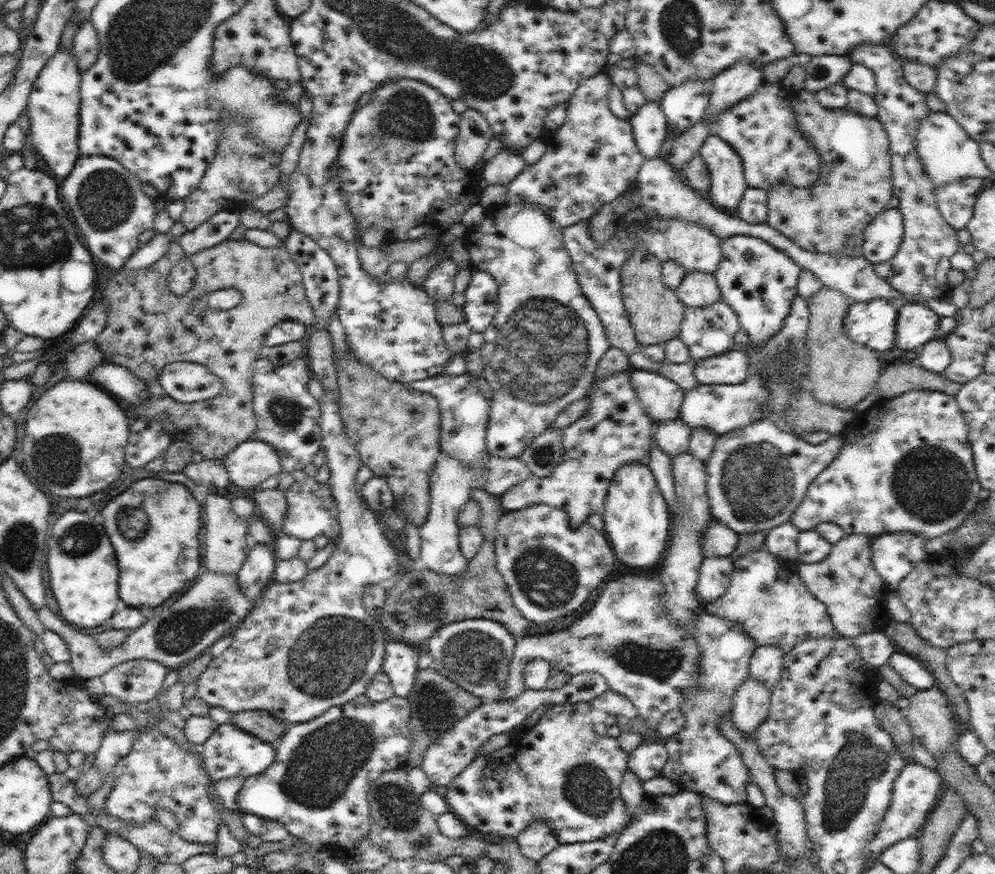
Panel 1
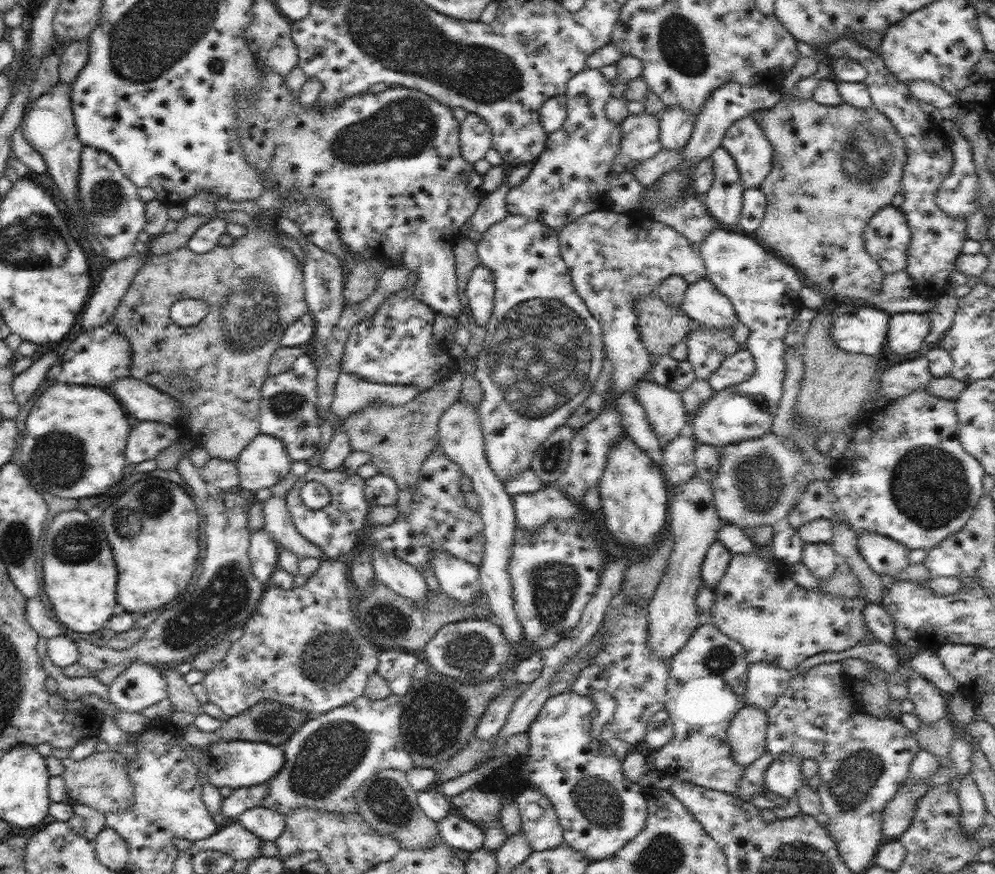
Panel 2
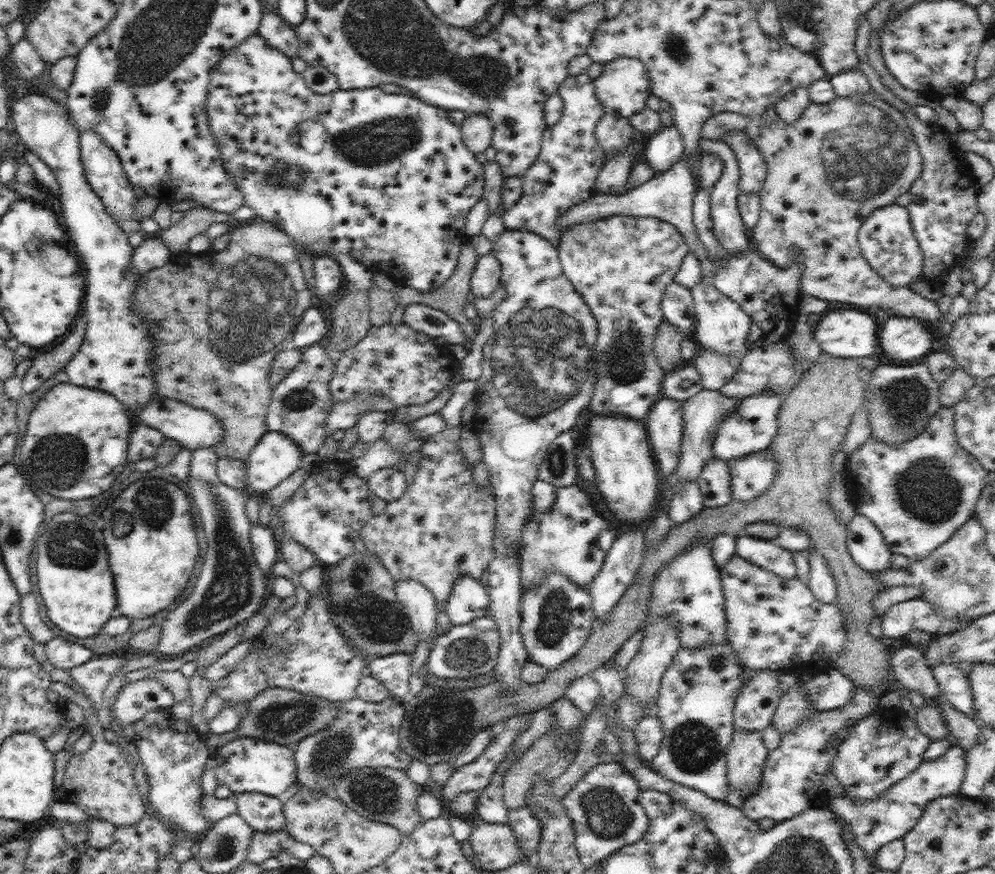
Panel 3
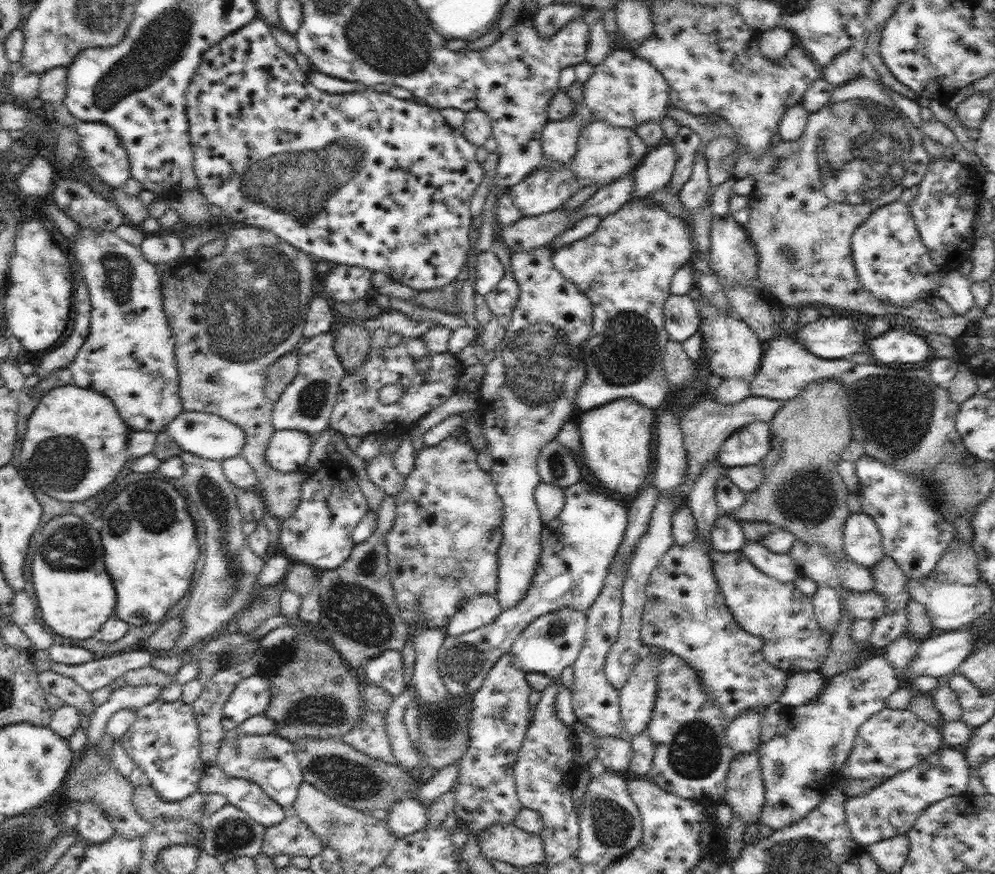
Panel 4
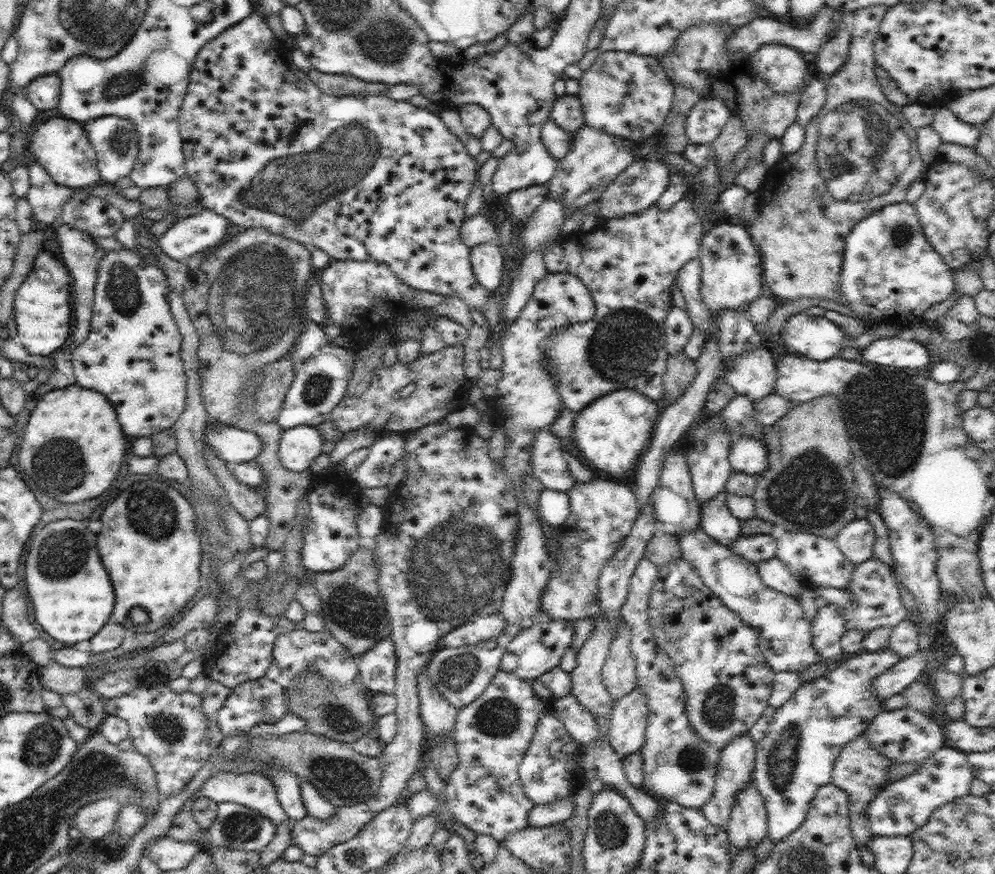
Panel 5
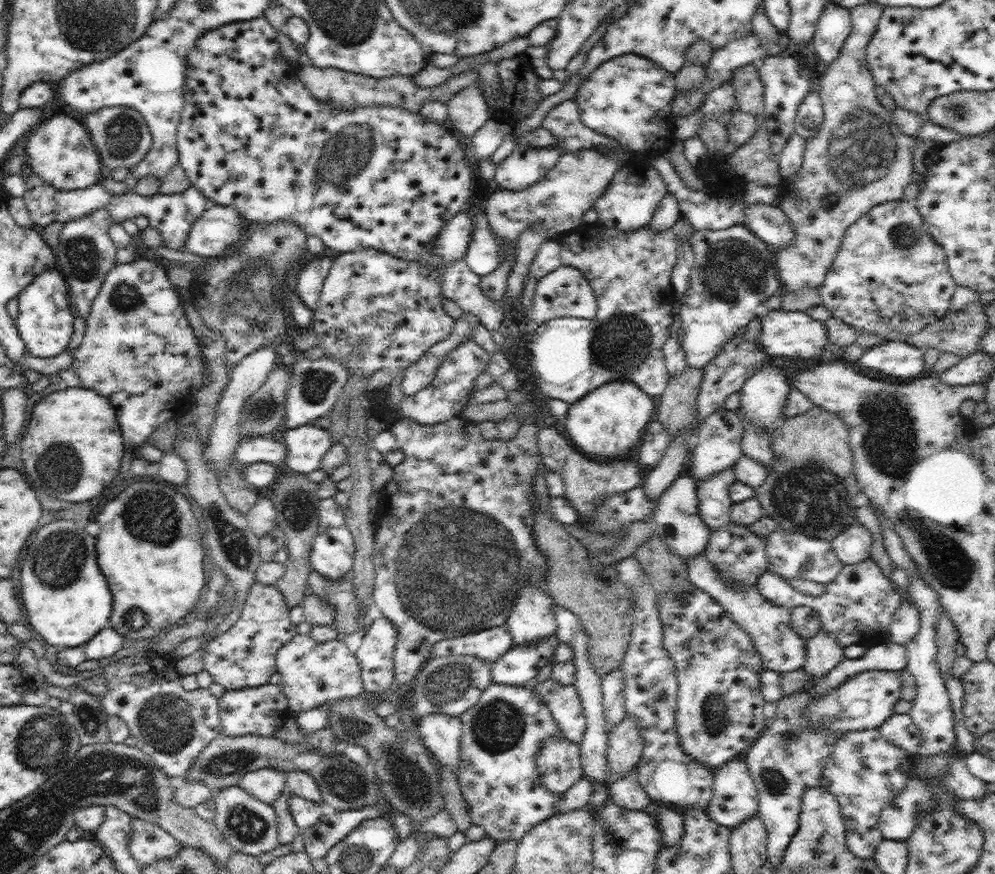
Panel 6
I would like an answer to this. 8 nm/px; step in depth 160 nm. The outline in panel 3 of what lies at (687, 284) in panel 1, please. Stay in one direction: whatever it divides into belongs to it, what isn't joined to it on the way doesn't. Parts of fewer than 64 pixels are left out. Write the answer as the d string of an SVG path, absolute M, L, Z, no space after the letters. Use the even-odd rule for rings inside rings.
M701 281L691 289L691 294L696 318L693 339L701 348L741 359L752 347L748 344L748 338L753 324L748 314L744 313L737 302L718 291L711 282Z

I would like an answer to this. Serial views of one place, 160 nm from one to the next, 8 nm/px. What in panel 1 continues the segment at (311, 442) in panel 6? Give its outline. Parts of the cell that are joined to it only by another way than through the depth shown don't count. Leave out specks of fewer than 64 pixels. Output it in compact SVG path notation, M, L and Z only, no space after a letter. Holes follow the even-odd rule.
M258 438L241 442L222 462L231 483L251 492L264 480L283 472L276 449Z

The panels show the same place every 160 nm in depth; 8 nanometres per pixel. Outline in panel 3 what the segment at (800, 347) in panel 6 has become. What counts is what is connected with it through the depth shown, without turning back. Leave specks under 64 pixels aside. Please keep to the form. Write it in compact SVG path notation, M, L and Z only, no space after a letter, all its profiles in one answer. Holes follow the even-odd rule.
M838 309L822 315L819 322L815 324L813 340L816 340L821 350L830 356L860 360L879 352L879 332L877 320L869 314L858 309Z

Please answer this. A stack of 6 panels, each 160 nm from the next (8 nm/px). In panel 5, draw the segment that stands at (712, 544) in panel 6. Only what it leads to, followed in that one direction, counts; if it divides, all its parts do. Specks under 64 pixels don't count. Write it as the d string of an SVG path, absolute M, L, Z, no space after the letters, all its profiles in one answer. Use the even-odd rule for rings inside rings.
M776 533L742 535L729 546L729 549L758 566L760 562L776 557L776 539Z

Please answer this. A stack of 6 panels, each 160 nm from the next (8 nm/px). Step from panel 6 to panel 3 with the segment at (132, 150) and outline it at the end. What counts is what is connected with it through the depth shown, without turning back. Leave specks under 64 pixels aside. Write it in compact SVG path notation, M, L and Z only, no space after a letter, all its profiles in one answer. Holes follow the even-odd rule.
M94 131L79 133L79 147L87 181L92 190L100 197L105 209L113 216L114 220L132 219L132 215L135 213L136 195L134 195L133 185L123 169L120 157Z

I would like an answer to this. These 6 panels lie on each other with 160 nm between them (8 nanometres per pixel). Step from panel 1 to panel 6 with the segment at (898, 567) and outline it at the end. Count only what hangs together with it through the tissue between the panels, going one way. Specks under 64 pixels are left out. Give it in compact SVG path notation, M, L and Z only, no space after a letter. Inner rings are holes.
M859 522L831 540L837 557L844 565L855 565L871 556L872 534Z

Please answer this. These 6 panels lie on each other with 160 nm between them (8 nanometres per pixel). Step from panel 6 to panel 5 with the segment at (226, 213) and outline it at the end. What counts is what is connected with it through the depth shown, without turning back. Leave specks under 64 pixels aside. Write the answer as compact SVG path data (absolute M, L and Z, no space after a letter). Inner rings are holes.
M204 209L174 222L157 245L171 259L186 261L192 255L222 244L228 237L229 224L229 220L216 211Z

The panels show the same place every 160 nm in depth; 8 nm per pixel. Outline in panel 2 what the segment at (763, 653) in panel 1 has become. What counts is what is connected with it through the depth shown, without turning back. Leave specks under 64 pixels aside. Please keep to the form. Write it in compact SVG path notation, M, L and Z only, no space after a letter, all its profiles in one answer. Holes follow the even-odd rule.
M752 662L747 672L745 702L769 711L776 699L788 688L789 670L773 662Z

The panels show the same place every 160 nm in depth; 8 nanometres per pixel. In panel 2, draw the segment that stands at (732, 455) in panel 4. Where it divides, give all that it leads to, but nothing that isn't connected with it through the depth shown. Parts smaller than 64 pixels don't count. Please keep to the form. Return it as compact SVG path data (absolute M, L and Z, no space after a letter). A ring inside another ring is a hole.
M726 228L712 229L700 245L700 253L704 259L706 279L714 283L733 304L738 322L744 324L749 330L746 348L753 354L756 363L755 373L741 384L726 390L716 392L714 398L703 404L693 418L688 420L687 430L694 434L694 438L700 443L711 444L723 452L727 444L736 444L753 438L761 438L769 432L773 432L772 425L776 416L783 392L783 380L785 379L786 361L785 336L792 319L796 317L796 310L802 306L799 296L800 289L805 283L801 274L793 265L782 260L761 242L740 230L726 230Z

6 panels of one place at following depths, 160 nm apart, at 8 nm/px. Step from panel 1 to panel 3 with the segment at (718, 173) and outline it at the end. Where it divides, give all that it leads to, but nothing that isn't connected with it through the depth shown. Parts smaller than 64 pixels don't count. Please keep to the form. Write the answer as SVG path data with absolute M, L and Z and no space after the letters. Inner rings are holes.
M715 138L710 142L710 146L708 146L708 151L706 153L720 157L724 163L722 176L714 185L713 191L711 192L710 204L713 233L721 244L722 249L726 250L728 255L740 255L740 253L748 251L748 248L752 246L752 242L749 239L750 231L744 224L737 205L737 196L740 194L739 162L737 161L737 156L731 149L731 146L718 138Z

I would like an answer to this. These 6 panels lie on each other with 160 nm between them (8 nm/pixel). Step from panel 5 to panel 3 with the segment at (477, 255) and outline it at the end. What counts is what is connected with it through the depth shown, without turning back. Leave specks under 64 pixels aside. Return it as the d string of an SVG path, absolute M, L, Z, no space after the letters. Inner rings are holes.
M492 254L478 257L471 277L471 296L488 298L501 284L501 268Z

